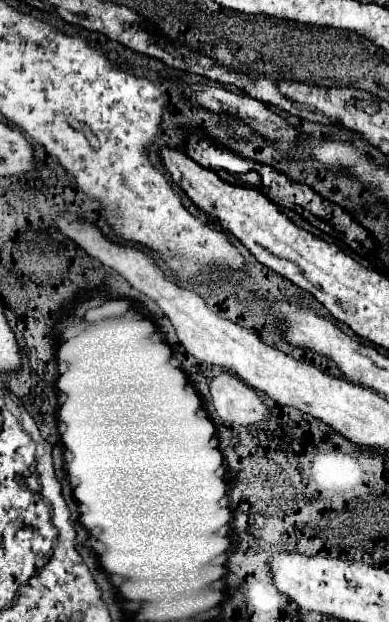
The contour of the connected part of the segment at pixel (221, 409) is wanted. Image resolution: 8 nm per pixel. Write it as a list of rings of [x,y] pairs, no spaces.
[[[217,375],[209,383],[209,389],[219,417],[227,423],[247,425],[249,419],[249,425],[253,425],[271,413],[271,407],[267,407],[255,389],[245,385],[239,377]]]

